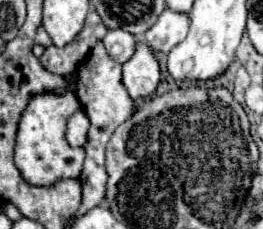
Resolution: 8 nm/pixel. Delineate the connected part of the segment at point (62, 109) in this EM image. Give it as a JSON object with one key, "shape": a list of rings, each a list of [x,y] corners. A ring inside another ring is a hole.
{"shape":[[[72,75],[68,79],[68,95],[36,95],[18,125],[18,137],[16,137],[16,167],[20,169],[22,177],[32,185],[48,185],[58,179],[68,177],[80,177],[82,163],[84,163],[84,149],[72,149],[68,147],[68,141],[64,139],[66,131],[66,119],[72,115],[72,111],[80,109],[80,103],[76,103],[76,87],[72,87]]]}

